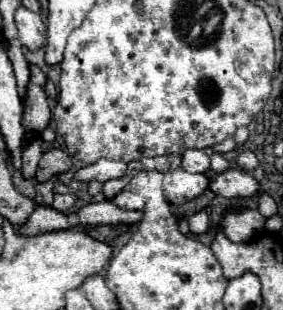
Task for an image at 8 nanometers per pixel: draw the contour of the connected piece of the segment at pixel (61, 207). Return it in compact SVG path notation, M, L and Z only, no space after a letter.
M54 195L54 203L52 203L52 207L56 209L56 211L60 211L60 213L66 213L68 209L72 209L72 205L76 203L76 199L74 199L74 195Z

